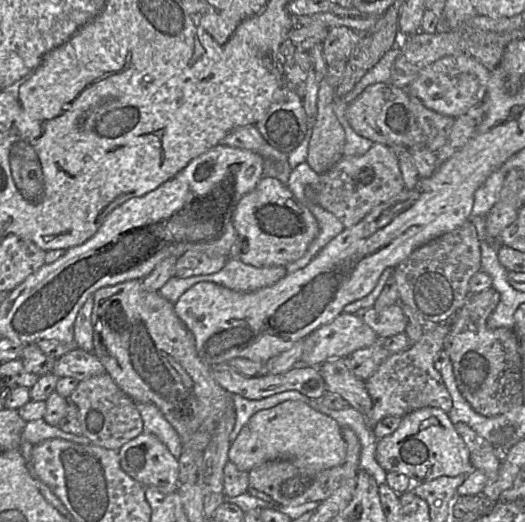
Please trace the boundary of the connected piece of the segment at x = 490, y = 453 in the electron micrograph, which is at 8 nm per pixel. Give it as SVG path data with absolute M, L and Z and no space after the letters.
M460 422L455 425L455 428L469 450L472 467L483 472L487 477L487 484L481 494L488 500L497 502L499 498L497 479L501 465L501 451L479 436L467 424Z

